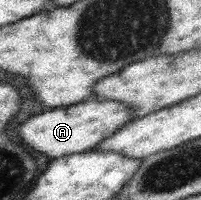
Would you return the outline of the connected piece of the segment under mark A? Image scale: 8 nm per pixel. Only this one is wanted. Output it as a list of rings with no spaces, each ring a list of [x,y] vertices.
[[[91,97],[86,100],[86,104],[80,102],[68,108],[54,108],[28,118],[22,126],[18,126],[18,136],[36,152],[46,154],[48,158],[58,158],[95,148],[100,140],[112,136],[132,120],[132,109],[126,103]]]

